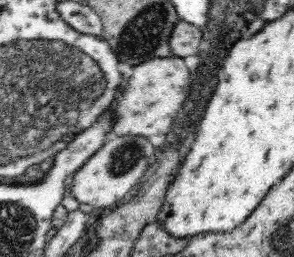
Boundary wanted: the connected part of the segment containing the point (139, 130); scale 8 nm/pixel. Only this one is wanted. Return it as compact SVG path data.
M176 56L164 57L164 59L156 57L156 59L150 59L150 61L134 66L133 74L128 79L126 87L122 89L111 105L112 114L114 114L114 117L112 117L112 131L110 131L111 136L132 134L148 139L151 135L170 133L170 129L172 129L182 105L186 103L188 93L192 91L190 89L190 75L191 71L186 67L184 58Z

